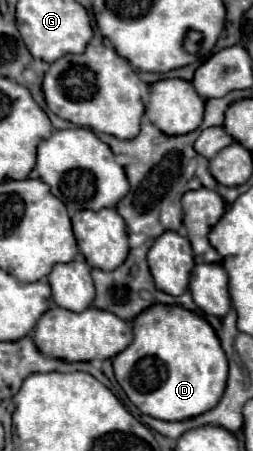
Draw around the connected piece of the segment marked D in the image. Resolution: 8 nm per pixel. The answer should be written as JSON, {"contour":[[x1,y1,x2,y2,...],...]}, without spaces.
{"contour":[[152,305,134,319,134,341,112,359,114,375,128,399,146,415,182,421,212,409,228,379,228,361,214,329,180,305]]}

